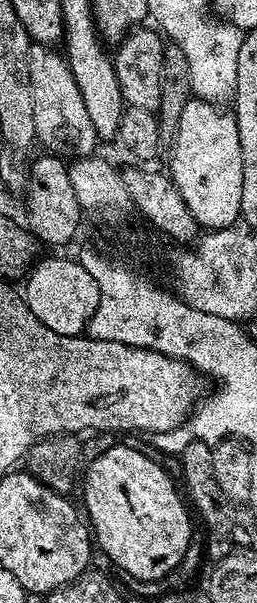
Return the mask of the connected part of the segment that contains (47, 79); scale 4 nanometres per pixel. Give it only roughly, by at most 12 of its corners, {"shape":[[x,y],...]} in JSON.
{"shape":[[31,43],[34,135],[63,158],[100,143],[57,47]]}

